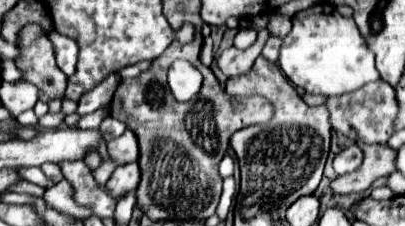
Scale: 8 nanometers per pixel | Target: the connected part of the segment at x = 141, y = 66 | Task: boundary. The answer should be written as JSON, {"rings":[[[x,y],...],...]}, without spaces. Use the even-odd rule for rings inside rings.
{"rings":[[[141,61],[141,63],[135,63],[135,65],[129,65],[121,71],[121,77],[127,79],[127,77],[139,77],[143,71],[147,71],[151,67],[153,61]]]}

